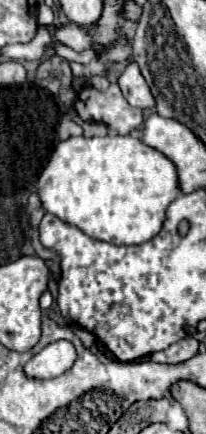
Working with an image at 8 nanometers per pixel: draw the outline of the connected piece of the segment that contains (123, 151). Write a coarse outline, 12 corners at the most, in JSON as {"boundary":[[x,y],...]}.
{"boundary":[[130,135],[60,141],[48,213],[112,245],[156,237],[176,165]]}

